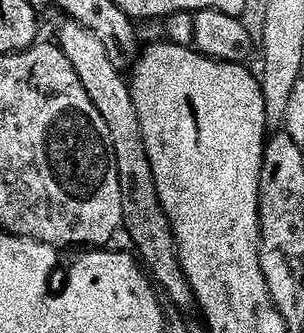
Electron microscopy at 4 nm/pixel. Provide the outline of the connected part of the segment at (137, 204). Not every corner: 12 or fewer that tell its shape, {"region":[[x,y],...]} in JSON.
{"region":[[66,19],[59,46],[115,146],[124,235],[176,311],[197,308],[132,87]]}

